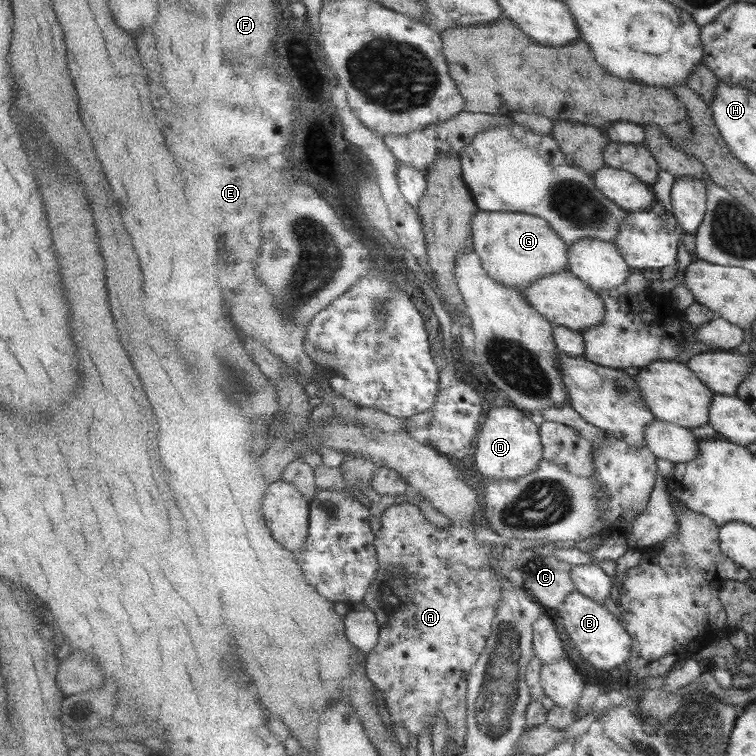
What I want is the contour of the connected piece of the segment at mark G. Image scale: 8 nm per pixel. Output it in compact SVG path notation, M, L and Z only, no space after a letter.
M479 209L473 217L472 227L474 250L482 258L485 270L507 286L524 292L533 281L545 275L569 271L569 246L544 218Z

